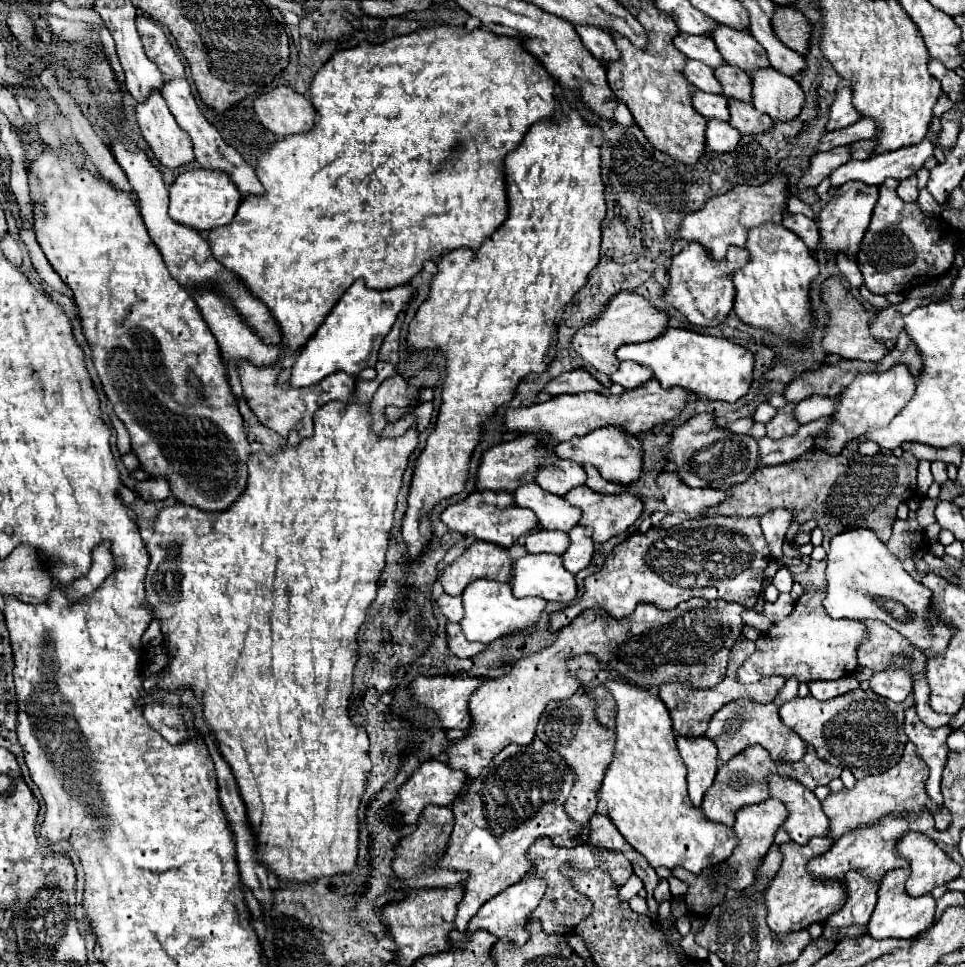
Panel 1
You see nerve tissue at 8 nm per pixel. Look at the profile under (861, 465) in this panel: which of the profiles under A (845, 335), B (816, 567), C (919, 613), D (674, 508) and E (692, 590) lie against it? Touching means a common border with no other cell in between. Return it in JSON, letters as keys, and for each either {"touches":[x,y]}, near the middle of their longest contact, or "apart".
{"A":"apart","B":"apart","C":{"touches":[858,527]},"D":{"touches":[715,504]},"E":{"touches":[730,516]}}

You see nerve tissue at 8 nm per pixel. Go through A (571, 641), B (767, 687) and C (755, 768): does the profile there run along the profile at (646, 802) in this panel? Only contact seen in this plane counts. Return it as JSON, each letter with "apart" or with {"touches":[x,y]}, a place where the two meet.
{"A":{"touches":[635,684]},"B":{"touches":[668,713]},"C":{"touches":[714,821]}}

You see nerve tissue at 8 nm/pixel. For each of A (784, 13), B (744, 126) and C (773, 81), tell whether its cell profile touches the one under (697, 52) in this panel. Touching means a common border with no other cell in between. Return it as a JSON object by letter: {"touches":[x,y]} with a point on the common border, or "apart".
{"A":"apart","B":"apart","C":"apart"}

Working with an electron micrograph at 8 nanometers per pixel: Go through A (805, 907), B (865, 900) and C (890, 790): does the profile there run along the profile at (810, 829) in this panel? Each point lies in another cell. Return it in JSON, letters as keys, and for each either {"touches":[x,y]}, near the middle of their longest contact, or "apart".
{"A":{"touches":[807,840]},"B":"apart","C":{"touches":[827,818]}}

